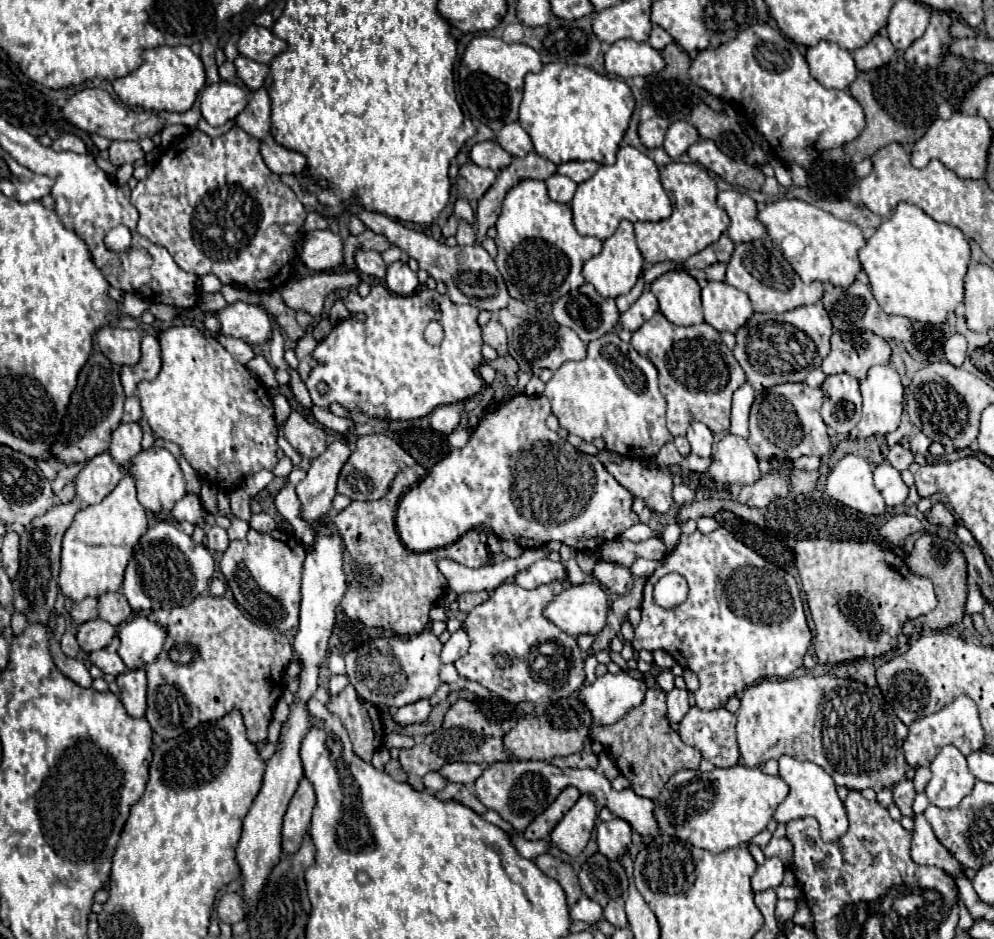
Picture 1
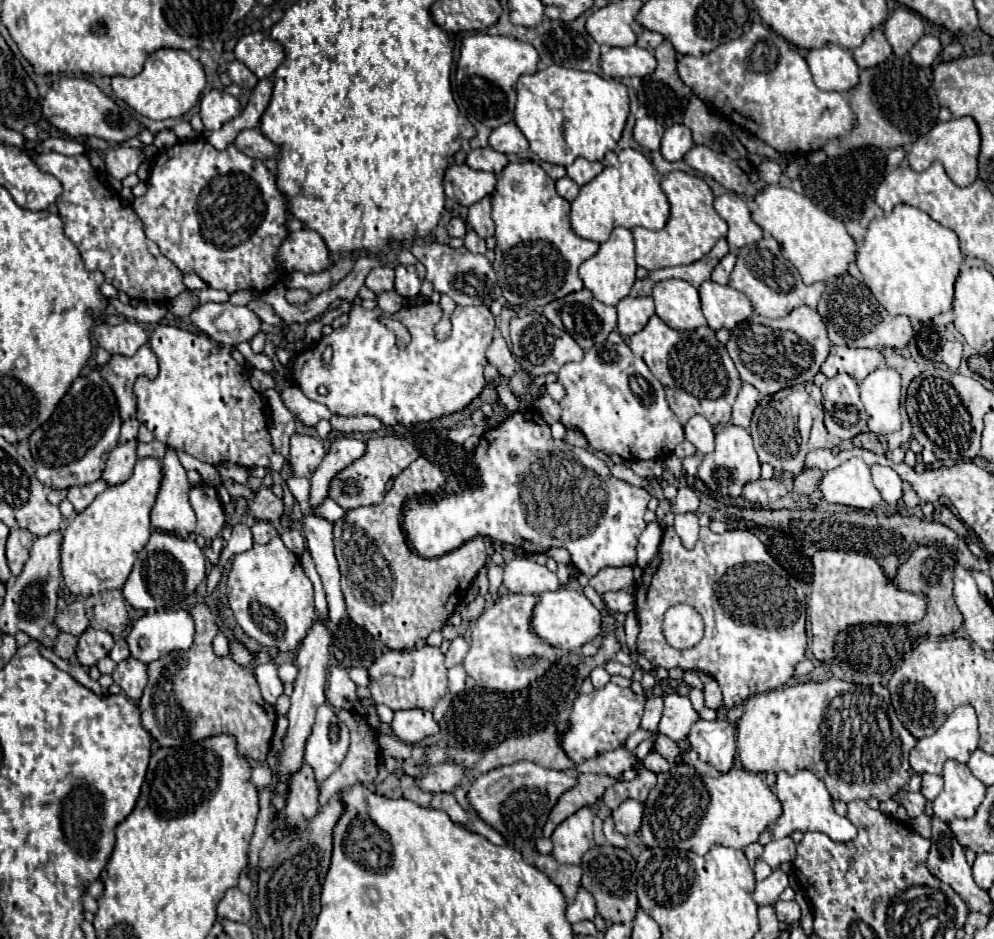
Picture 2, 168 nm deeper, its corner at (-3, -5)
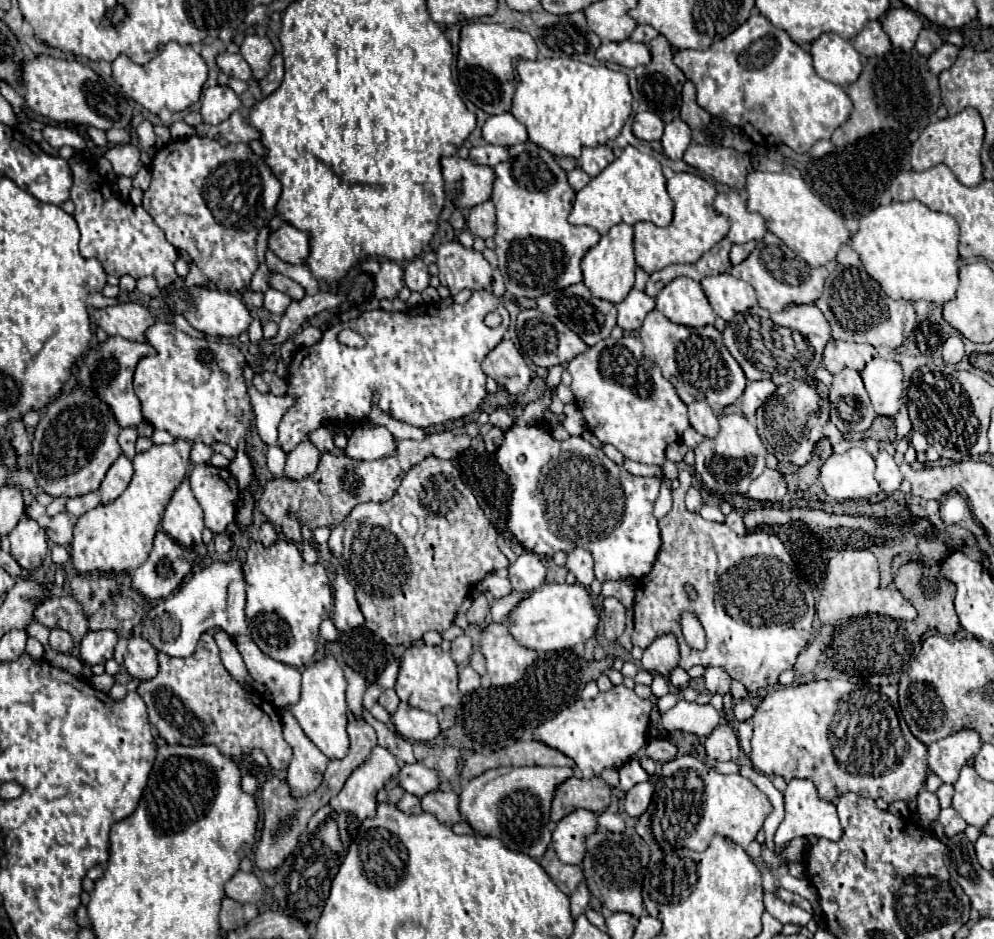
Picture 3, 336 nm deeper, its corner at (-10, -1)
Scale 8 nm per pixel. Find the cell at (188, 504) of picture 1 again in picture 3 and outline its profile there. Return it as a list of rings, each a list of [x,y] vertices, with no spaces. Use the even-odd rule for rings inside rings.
[[[208,464],[194,466],[190,472],[190,488],[204,510],[206,528],[214,534],[226,532],[226,526],[234,522],[238,484],[226,468],[214,468]]]

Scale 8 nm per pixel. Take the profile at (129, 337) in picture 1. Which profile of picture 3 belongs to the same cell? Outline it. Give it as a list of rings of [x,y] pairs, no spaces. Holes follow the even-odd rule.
[[[126,302],[96,310],[96,322],[108,336],[122,336],[132,342],[146,342],[146,330],[156,320],[148,308]]]

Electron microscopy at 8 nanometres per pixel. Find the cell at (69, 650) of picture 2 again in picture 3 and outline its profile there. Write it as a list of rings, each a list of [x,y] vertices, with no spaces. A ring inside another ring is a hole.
[[[56,628],[56,630],[50,632],[50,646],[52,646],[52,650],[56,650],[56,652],[68,654],[68,652],[72,652],[72,648],[74,648],[74,638],[72,638],[66,630]]]

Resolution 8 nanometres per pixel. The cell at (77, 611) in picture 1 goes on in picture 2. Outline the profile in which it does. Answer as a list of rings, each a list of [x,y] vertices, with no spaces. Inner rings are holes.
[[[75,600],[75,602],[67,604],[63,610],[57,608],[55,626],[57,626],[57,630],[61,630],[61,632],[73,634],[73,636],[81,636],[81,634],[85,632],[85,628],[89,626],[87,616],[85,616],[85,606],[83,606],[83,602]]]

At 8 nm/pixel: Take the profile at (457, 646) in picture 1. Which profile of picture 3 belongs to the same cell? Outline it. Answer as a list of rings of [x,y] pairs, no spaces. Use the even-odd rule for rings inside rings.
[[[466,634],[458,636],[456,640],[452,640],[452,650],[450,650],[450,652],[452,652],[454,662],[456,662],[456,664],[466,664],[466,662],[470,660],[472,648],[474,648],[472,638],[470,638],[470,636],[466,636]]]

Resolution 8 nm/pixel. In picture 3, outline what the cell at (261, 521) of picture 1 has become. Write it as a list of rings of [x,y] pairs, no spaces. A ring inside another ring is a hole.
[[[264,522],[264,524],[260,526],[260,542],[262,542],[264,546],[272,546],[276,540],[278,540],[276,528],[274,528],[270,522]]]

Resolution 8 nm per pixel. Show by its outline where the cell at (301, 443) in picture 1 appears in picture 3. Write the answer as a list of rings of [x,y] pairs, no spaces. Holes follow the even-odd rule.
[[[300,442],[288,456],[286,456],[286,476],[290,480],[304,480],[310,476],[320,462],[320,450],[310,442]]]

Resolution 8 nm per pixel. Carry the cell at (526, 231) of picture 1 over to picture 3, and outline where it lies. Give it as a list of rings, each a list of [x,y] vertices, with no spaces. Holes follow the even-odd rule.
[[[524,142],[510,146],[510,160],[498,164],[494,168],[496,182],[492,192],[492,202],[496,204],[496,254],[498,254],[498,270],[504,278],[506,290],[516,298],[540,298],[550,290],[562,290],[566,286],[582,282],[580,262],[584,254],[598,244],[600,234],[590,226],[572,226],[568,224],[568,214],[572,210],[572,202],[576,192],[566,182],[566,172],[556,164],[556,158],[534,142]]]

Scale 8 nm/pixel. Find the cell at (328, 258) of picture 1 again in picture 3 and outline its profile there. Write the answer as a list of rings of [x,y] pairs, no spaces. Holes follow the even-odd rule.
[[[286,224],[278,232],[270,234],[268,244],[272,252],[288,264],[302,264],[302,258],[310,254],[310,238],[306,238],[306,232],[294,230],[294,226]]]

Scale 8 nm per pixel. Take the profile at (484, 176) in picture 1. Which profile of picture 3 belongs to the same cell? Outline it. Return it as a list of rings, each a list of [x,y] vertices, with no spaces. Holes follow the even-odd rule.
[[[458,156],[442,158],[440,164],[446,194],[456,208],[472,208],[490,198],[494,186],[494,170],[490,166],[480,166]]]

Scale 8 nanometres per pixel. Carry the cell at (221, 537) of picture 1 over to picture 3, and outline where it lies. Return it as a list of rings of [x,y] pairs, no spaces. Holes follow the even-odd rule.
[[[216,534],[216,536],[214,536],[214,544],[216,544],[216,552],[218,552],[218,554],[230,552],[232,546],[234,546],[228,534]]]

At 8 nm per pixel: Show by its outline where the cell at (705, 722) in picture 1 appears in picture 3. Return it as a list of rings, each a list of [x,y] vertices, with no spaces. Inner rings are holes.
[[[726,722],[718,724],[712,730],[712,734],[706,736],[704,748],[706,748],[706,754],[710,758],[716,758],[716,760],[732,760],[732,762],[736,762],[738,756],[740,756],[738,738],[736,738],[732,726],[726,724]]]

